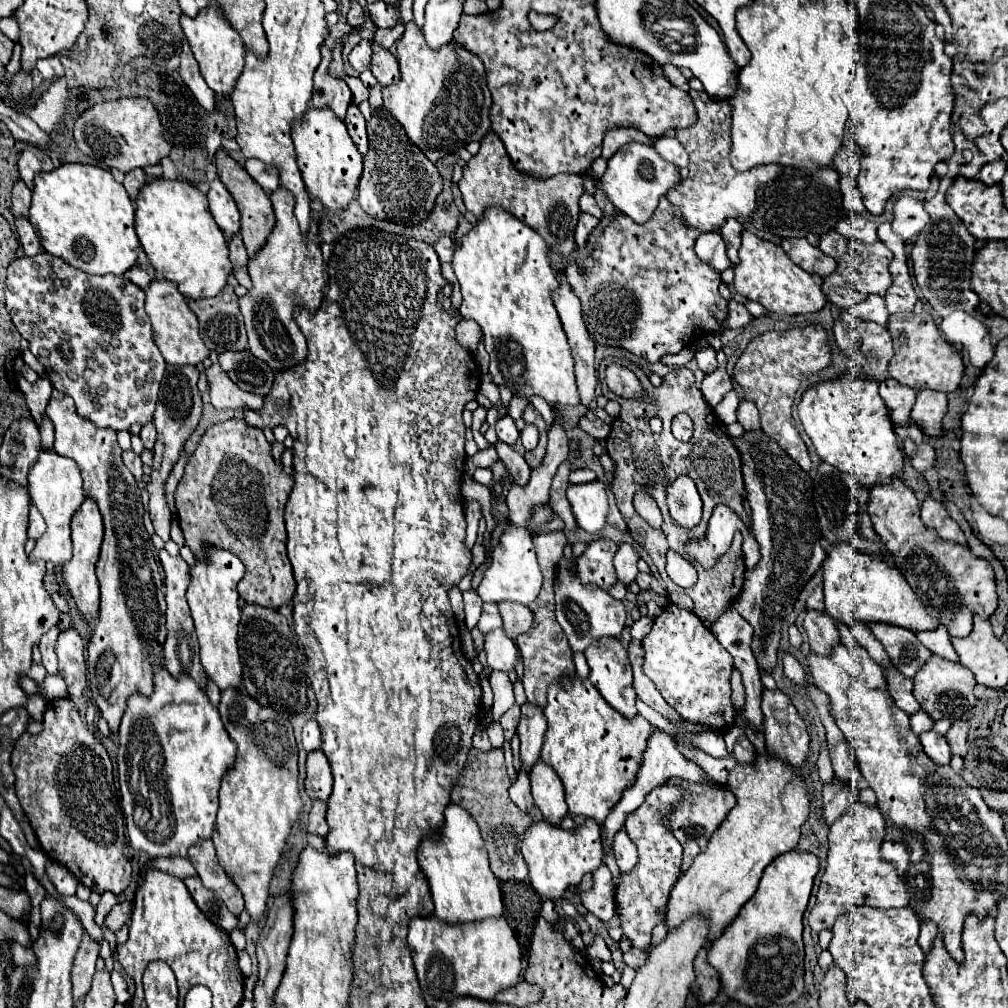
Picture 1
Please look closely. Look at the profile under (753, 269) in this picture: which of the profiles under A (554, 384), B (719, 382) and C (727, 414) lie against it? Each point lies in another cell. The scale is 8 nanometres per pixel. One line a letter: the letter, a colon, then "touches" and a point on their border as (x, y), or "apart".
A: apart
B: apart
C: apart

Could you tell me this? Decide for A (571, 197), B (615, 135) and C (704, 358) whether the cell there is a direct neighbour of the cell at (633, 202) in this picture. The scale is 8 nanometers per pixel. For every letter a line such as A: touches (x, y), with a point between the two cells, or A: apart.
A: apart
B: touches (631, 142)
C: apart

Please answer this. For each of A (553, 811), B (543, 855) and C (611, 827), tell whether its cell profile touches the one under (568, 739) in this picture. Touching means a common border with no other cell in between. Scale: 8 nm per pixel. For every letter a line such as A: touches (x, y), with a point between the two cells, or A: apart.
A: touches (560, 780)
B: touches (596, 822)
C: touches (634, 779)

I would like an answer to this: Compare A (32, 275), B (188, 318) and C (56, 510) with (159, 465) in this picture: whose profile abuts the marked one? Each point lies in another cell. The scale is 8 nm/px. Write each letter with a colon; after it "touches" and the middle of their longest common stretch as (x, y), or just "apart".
A: touches (158, 393)
B: touches (181, 365)
C: apart

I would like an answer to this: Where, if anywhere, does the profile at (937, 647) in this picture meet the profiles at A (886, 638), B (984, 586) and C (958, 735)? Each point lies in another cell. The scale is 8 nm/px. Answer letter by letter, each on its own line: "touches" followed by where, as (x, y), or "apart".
A: touches (922, 643)
B: touches (946, 629)
C: apart

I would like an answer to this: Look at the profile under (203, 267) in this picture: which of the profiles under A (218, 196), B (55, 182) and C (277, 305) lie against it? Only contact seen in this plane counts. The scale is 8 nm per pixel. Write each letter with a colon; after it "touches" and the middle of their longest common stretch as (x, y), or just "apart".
A: touches (214, 219)
B: touches (133, 223)
C: apart

